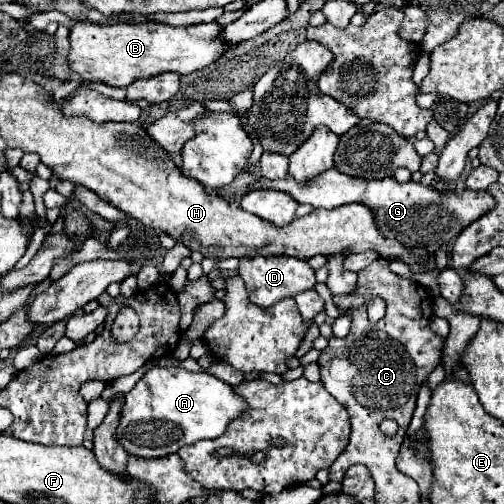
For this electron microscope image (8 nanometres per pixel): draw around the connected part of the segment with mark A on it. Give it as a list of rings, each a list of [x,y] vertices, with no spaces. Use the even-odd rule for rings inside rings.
[[[183,367],[149,369],[137,381],[137,385],[129,393],[123,395],[123,399],[125,399],[125,403],[121,409],[115,439],[129,455],[135,455],[139,459],[165,457],[169,453],[177,453],[179,449],[183,449],[187,445],[193,445],[195,441],[217,439],[219,435],[223,435],[227,431],[227,425],[231,421],[235,421],[239,415],[243,415],[247,411],[247,401],[243,401],[243,397],[239,393],[235,393],[235,389],[229,383],[225,383],[223,379],[219,379],[207,371],[191,373]]]

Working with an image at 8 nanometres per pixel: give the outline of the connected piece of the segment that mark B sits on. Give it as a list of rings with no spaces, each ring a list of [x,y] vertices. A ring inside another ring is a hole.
[[[75,23],[69,31],[69,67],[83,81],[99,81],[111,87],[125,87],[137,77],[151,77],[155,73],[173,71],[179,75],[189,75],[197,69],[213,63],[227,45],[217,39],[221,27],[213,23],[197,23],[187,27],[171,27],[165,23],[145,23],[145,25],[95,25],[95,23]]]

